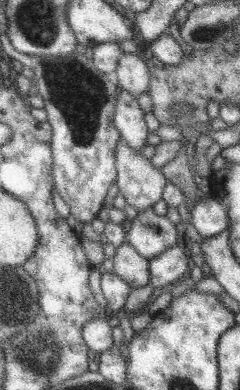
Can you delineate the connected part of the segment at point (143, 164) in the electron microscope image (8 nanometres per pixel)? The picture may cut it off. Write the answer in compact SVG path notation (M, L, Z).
M120 138L115 151L118 193L135 211L141 212L161 199L167 180L159 167L129 148Z

